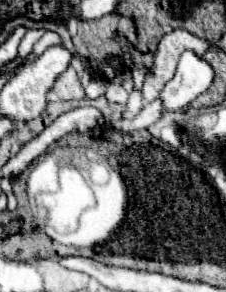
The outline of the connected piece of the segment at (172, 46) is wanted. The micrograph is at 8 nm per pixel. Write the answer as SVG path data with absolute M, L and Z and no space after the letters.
M173 29L171 33L163 35L153 57L153 67L147 71L147 79L151 79L147 81L147 101L153 101L173 77L177 57L183 53L183 49L193 49L195 53L203 55L209 49L209 41L193 37L185 29Z

